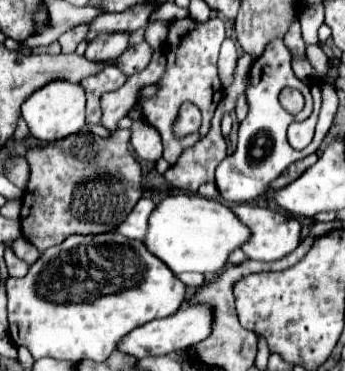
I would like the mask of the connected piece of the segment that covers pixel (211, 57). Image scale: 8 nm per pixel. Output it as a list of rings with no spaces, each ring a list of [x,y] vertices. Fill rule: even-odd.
[[[190,18],[170,22],[170,34],[168,34],[166,44],[164,44],[164,54],[168,58],[168,66],[166,66],[164,76],[160,78],[160,90],[154,98],[138,102],[146,122],[160,132],[162,144],[164,144],[164,160],[170,166],[178,162],[180,154],[186,148],[192,148],[202,136],[206,136],[206,132],[210,128],[210,120],[214,116],[214,110],[224,96],[222,84],[218,80],[218,52],[220,52],[220,46],[222,46],[224,38],[226,38],[224,22],[220,18],[208,20],[204,24],[194,22]],[[182,102],[192,102],[200,108],[202,128],[200,128],[200,132],[190,134],[186,138],[176,138],[172,134],[172,122],[174,122]]]

